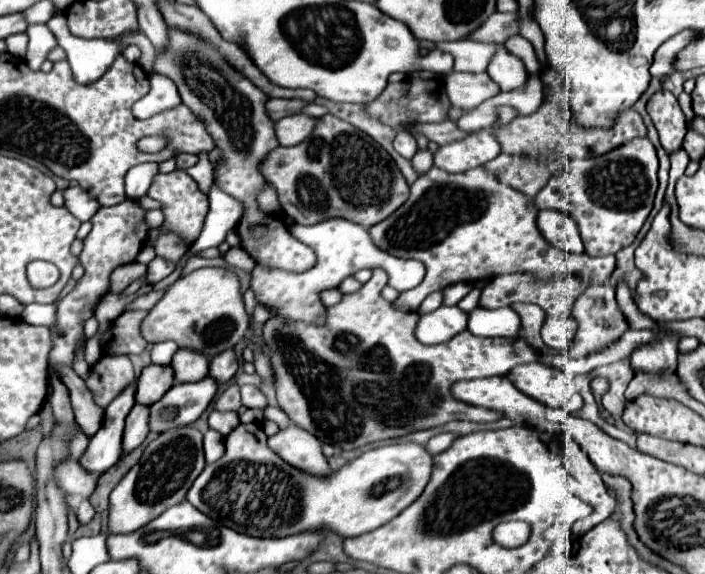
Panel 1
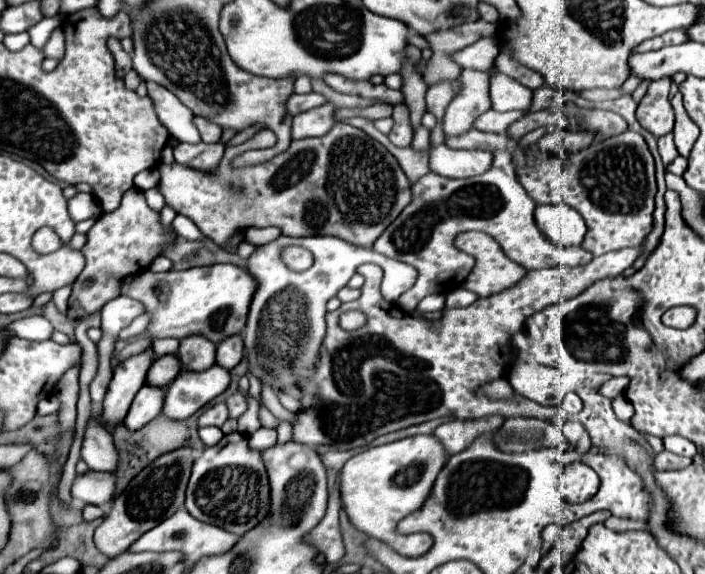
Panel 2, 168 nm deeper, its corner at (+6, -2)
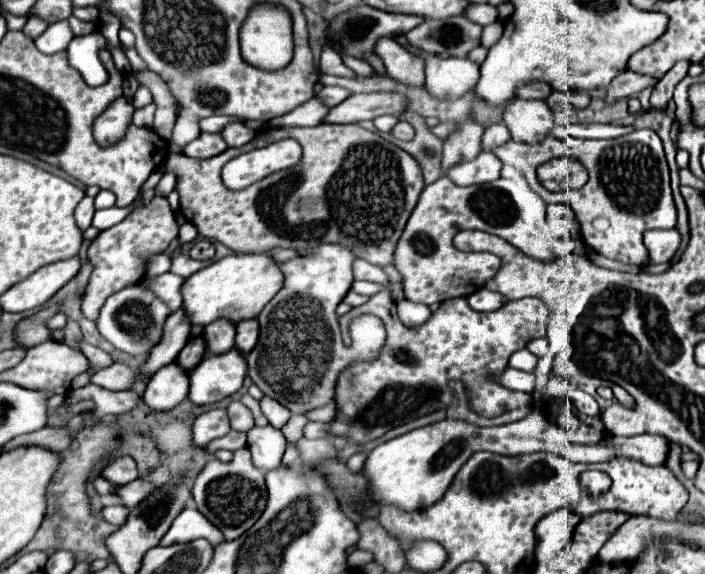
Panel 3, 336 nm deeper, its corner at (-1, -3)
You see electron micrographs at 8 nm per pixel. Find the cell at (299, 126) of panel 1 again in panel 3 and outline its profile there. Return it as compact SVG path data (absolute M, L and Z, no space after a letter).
M373 92L373 94L353 94L339 106L331 108L325 122L331 124L349 124L361 120L375 120L383 114L399 116L403 114L405 98L397 96L397 92Z

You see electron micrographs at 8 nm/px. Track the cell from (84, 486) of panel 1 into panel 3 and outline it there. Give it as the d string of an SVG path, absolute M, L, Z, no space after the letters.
M135 480L135 482L129 482L127 486L117 488L117 496L121 498L123 506L135 508L137 504L141 504L141 500L145 500L145 496L151 496L157 488L161 488L161 486L149 484L145 480Z

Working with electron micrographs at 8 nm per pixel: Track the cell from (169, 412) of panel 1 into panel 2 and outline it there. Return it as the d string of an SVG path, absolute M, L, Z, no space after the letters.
M212 365L200 373L180 373L164 395L162 413L168 419L188 419L208 401L218 397L230 383L230 373L220 365Z

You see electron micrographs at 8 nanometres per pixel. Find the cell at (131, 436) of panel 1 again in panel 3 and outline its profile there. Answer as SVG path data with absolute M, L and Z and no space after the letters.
M173 362L151 376L143 400L151 410L163 412L183 402L187 394L189 394L189 372L183 370L177 362Z

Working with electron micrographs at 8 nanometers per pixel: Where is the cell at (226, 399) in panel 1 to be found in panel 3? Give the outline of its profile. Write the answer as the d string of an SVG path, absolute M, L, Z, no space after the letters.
M219 408L219 410L209 410L203 412L201 416L197 416L197 420L193 422L193 444L203 448L207 446L211 440L215 438L223 438L229 432L229 418L227 418L227 410Z

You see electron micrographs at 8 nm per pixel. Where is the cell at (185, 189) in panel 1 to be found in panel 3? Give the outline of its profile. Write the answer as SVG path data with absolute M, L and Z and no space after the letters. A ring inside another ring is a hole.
M319 124L315 128L265 128L241 148L227 148L221 156L193 160L185 154L169 156L165 172L177 174L177 190L181 196L181 214L197 226L199 234L225 244L233 252L269 252L273 248L313 250L321 244L341 244L357 258L377 266L391 266L393 252L401 232L425 186L417 160L399 146L383 140L379 134L363 130L359 124ZM281 138L293 138L303 146L303 160L291 172L281 172L249 186L245 190L229 190L221 182L221 168L231 158L249 150L263 148Z

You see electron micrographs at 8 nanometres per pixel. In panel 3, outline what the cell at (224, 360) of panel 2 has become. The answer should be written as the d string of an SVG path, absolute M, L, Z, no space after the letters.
M253 318L253 320L243 320L241 324L237 324L235 346L237 346L243 354L249 354L249 352L253 350L253 346L257 344L257 338L259 338L257 318Z

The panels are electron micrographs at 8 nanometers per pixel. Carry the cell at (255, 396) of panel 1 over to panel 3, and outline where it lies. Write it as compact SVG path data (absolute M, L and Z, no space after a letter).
M231 402L227 406L227 416L229 416L231 428L237 432L249 432L253 428L253 414L241 402Z

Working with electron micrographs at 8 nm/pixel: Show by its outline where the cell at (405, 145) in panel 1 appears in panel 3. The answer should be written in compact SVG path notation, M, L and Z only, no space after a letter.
M399 120L399 122L395 124L395 128L391 130L391 134L393 134L395 138L399 138L399 140L411 140L411 138L413 138L413 134L415 134L415 130L413 130L413 126L411 126L411 124L407 124L407 122Z

